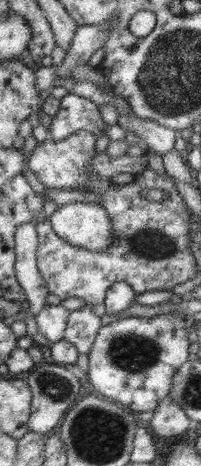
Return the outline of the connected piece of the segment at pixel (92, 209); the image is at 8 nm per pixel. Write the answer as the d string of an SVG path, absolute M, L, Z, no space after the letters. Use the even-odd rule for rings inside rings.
M96 203L59 206L45 226L66 243L93 252L106 249L112 239L109 218Z

